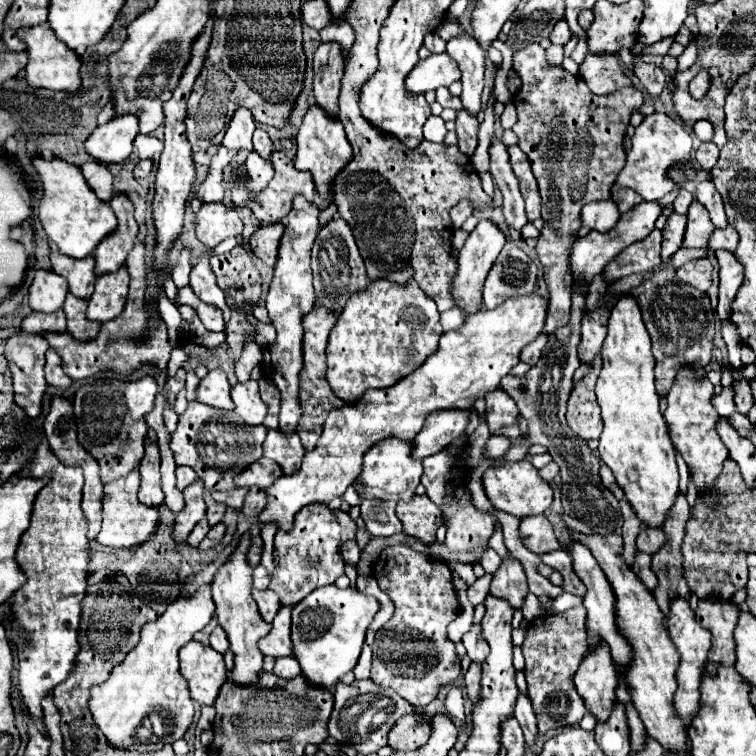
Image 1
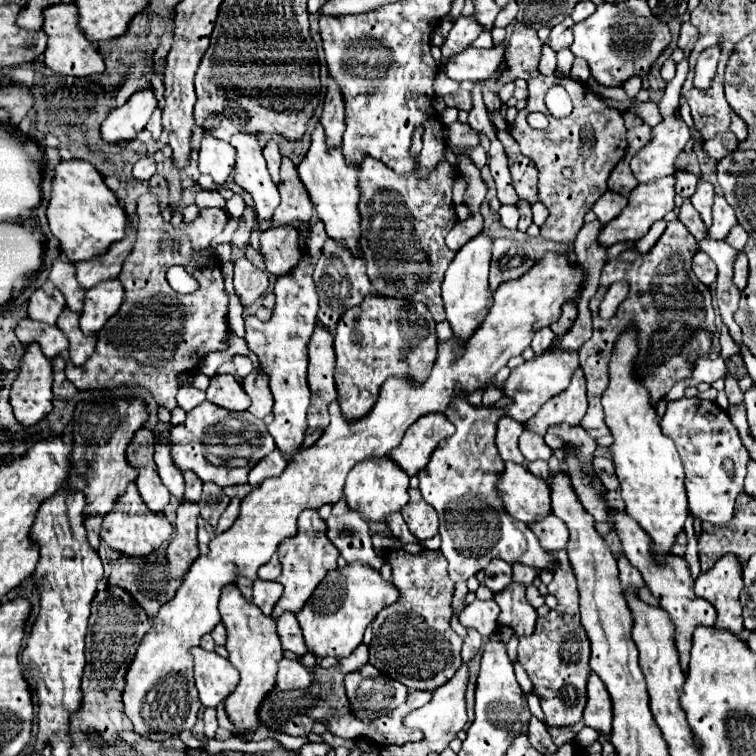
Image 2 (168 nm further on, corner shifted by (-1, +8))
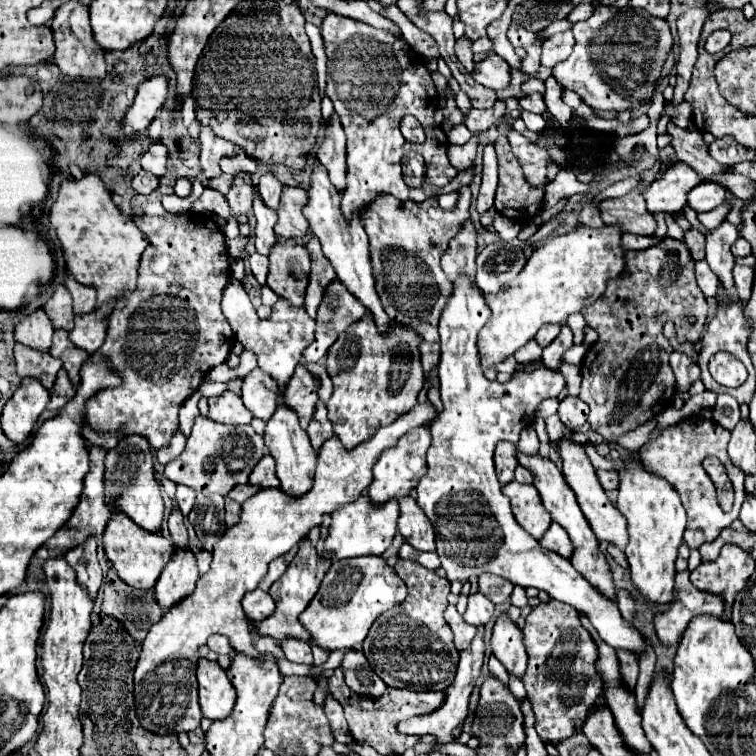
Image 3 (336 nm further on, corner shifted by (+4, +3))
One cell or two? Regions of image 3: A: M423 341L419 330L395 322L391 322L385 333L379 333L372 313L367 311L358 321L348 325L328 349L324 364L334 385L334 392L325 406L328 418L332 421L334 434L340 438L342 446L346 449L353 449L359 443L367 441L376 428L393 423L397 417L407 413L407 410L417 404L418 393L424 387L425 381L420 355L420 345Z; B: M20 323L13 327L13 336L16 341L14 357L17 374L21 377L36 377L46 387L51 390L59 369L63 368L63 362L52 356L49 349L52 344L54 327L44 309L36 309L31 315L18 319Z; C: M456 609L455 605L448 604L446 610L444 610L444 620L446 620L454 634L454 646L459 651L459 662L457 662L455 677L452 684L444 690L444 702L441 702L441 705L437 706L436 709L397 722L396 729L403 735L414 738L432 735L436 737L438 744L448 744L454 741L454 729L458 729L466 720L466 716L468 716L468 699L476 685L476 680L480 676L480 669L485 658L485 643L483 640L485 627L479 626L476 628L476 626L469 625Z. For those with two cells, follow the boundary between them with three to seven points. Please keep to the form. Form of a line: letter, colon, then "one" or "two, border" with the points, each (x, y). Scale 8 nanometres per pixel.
A: one
B: two, border (16, 342), (22, 342), (33, 348), (48, 351)
C: two, border (477, 628), (471, 643), (459, 651)

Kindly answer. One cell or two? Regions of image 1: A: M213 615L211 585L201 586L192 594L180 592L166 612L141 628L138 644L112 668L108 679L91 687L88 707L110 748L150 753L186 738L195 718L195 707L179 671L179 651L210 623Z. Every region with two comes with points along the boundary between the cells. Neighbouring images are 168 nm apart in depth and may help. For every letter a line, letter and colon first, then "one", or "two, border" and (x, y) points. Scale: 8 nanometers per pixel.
A: one

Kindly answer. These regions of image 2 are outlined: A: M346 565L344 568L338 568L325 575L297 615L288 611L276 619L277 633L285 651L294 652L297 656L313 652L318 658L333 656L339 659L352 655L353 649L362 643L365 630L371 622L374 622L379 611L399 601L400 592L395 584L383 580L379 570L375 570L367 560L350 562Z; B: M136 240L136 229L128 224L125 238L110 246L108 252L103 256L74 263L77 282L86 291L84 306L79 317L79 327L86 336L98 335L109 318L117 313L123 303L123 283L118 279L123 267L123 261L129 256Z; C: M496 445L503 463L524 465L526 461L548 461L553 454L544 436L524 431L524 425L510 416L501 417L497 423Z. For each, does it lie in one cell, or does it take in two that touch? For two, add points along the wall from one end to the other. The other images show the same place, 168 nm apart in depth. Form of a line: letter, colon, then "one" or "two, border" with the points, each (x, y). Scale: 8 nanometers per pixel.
A: two, border (296, 615), (295, 617), (301, 628), (305, 646), (310, 651)
B: two, border (117, 279), (104, 279), (86, 291)
C: two, border (524, 431), (517, 438), (517, 445), (526, 460)

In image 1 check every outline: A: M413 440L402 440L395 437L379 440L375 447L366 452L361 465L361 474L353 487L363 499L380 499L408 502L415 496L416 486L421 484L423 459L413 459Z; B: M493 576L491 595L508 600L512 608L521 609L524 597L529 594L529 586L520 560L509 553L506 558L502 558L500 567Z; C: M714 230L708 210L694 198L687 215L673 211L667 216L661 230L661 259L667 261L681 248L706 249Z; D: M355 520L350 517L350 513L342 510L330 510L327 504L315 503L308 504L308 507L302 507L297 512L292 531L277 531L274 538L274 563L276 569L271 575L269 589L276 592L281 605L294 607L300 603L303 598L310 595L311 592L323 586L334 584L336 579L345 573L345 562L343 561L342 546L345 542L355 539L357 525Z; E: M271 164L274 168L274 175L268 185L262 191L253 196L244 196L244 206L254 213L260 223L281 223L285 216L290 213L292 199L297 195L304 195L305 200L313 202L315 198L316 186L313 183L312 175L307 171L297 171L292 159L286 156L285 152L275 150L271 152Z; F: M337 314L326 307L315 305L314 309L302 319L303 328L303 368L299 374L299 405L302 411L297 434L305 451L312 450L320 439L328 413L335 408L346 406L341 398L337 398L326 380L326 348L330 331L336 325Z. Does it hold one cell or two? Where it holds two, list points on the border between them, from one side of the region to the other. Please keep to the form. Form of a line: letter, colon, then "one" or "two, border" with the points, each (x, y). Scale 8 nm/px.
A: one
B: one
C: two, border (687, 215), (683, 238), (680, 244), (681, 247)
D: one
E: one
F: one

